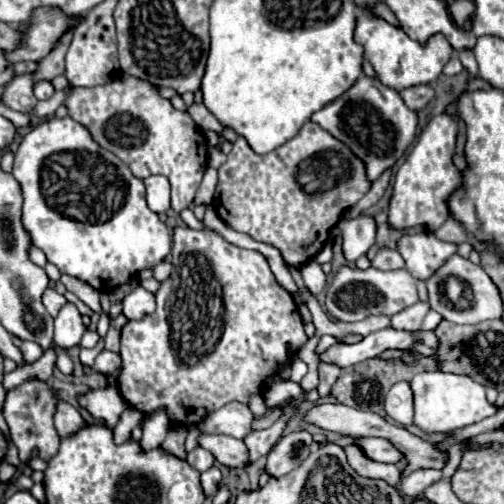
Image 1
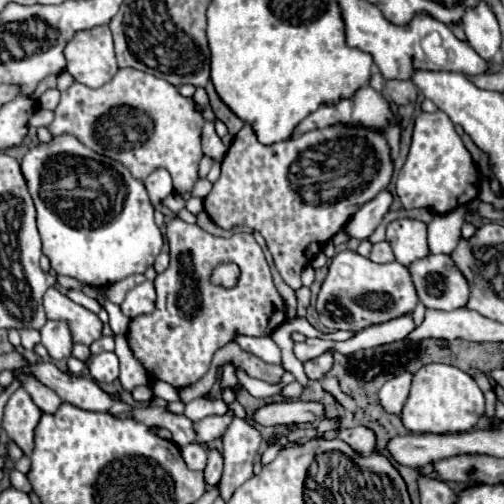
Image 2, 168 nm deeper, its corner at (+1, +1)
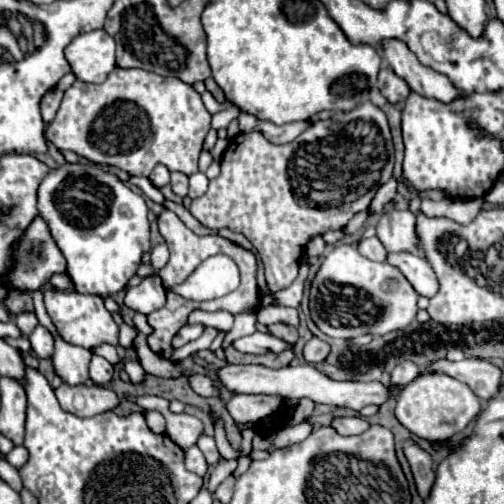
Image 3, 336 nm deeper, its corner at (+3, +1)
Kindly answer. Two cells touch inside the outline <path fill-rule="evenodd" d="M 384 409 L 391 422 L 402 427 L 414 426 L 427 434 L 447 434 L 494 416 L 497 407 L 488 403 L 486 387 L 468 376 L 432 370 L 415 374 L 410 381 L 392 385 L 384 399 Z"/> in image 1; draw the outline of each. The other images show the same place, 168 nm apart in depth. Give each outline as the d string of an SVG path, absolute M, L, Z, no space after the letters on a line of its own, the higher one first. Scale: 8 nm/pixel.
M434 367L432 370L422 370L421 373L415 374L409 383L413 392L413 426L416 430L420 428L424 433L447 434L456 429L476 424L476 422L480 422L484 418L489 418L489 416L492 417L496 414L497 407L488 403L486 387L478 384L478 382L468 376L441 372Z
M400 381L392 385L386 393L384 409L391 422L407 428L413 426L413 392L409 381Z

